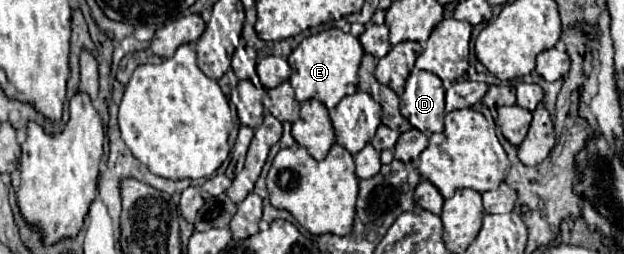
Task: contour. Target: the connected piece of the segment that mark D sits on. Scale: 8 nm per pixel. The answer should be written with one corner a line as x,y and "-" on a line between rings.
413,70
401,96
401,114
421,132
441,132
445,116
445,88
431,72

